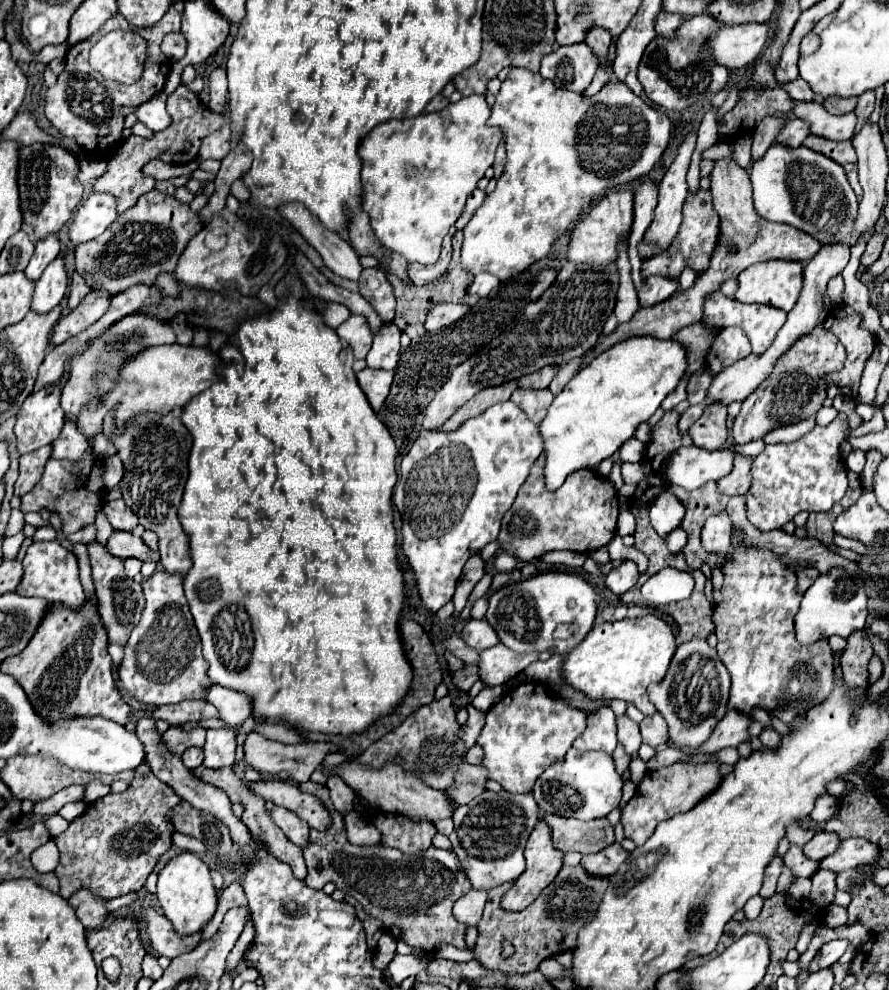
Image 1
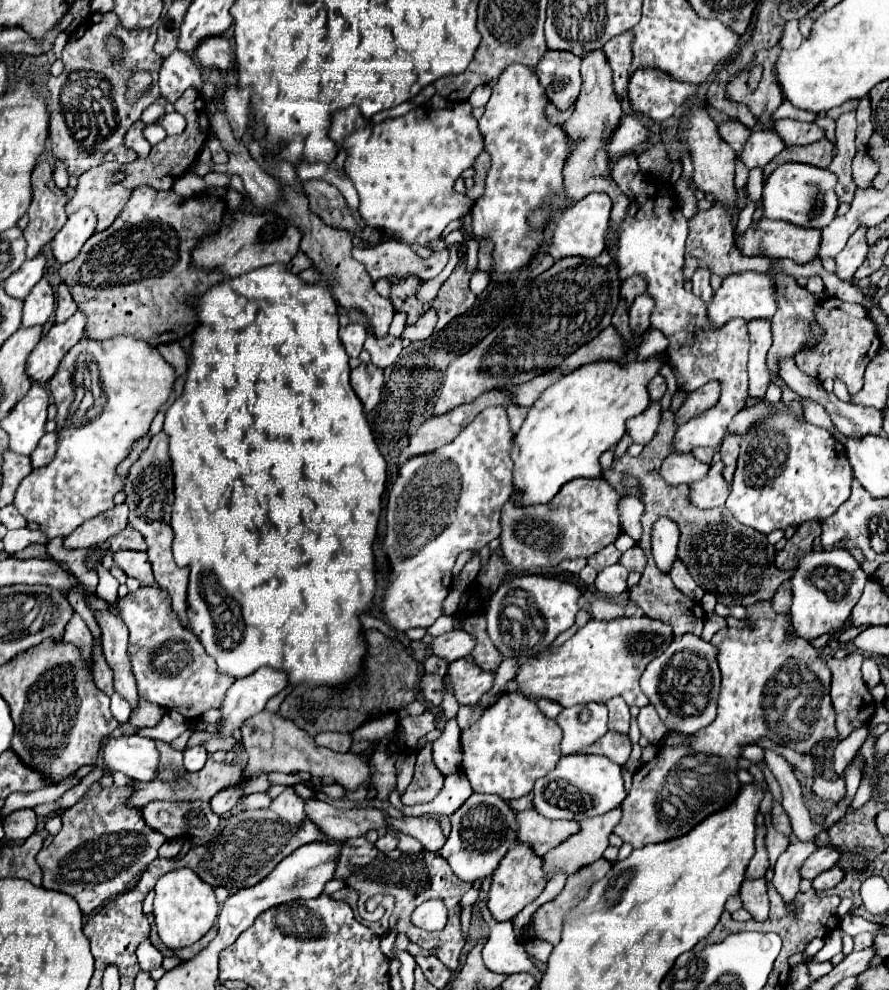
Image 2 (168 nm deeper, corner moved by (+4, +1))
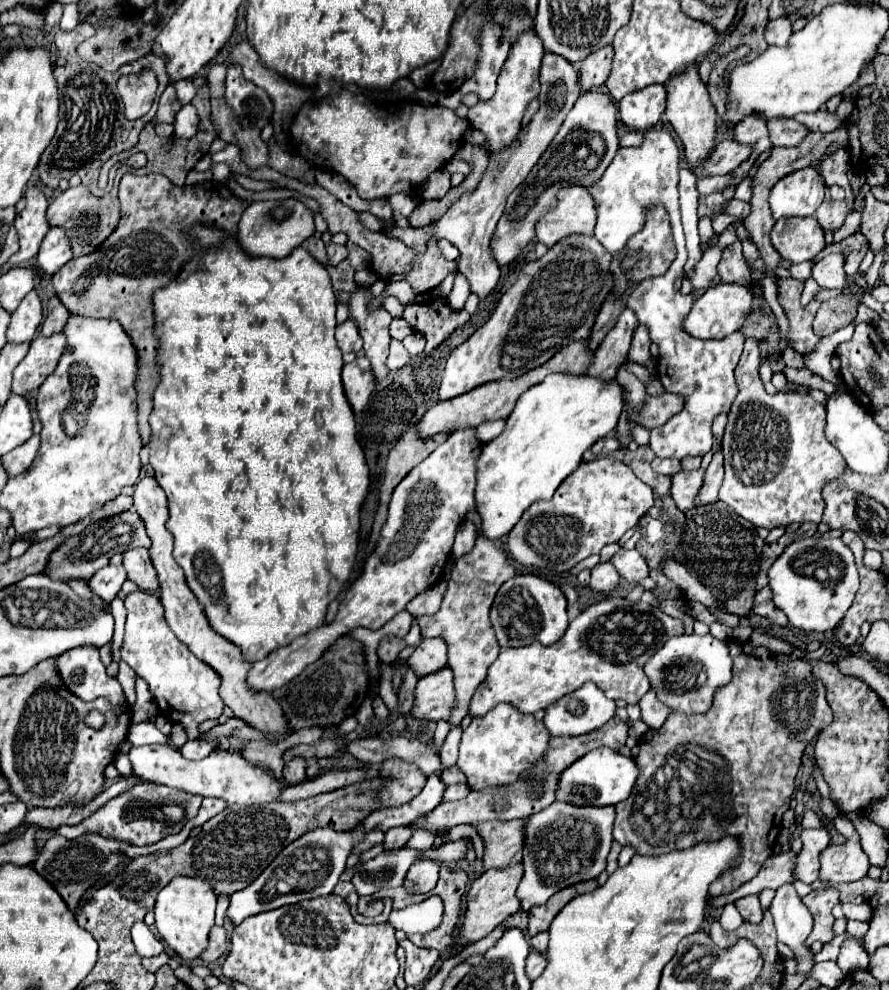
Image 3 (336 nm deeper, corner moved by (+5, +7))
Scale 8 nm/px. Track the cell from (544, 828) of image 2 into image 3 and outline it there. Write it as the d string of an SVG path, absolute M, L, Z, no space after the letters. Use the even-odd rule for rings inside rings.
M523 819L521 821L485 821L477 823L477 833L483 839L483 871L505 869L521 863L523 847Z

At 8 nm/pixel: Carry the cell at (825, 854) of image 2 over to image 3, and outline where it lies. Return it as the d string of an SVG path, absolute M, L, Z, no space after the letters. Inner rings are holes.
M793 851L769 857L761 871L747 883L743 883L741 887L737 887L735 891L727 893L727 895L719 895L719 897L711 897L707 901L709 907L717 909L717 907L725 907L727 903L735 903L737 899L745 897L745 895L755 895L761 893L763 889L777 889L783 883L795 883L793 879L793 863L795 863L797 855L793 855Z

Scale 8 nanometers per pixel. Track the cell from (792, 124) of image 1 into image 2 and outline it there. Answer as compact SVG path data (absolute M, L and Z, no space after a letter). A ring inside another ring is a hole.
M756 127L744 147L744 153L740 155L740 159L746 163L748 169L760 165L764 167L768 161L772 161L782 149L784 149L784 141L778 137L778 133L774 129L762 129Z

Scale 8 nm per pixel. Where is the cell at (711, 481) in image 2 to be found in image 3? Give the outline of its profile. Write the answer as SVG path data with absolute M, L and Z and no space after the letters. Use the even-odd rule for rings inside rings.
M703 469L679 471L679 473L671 475L671 497L673 497L679 511L687 511L695 505L693 497L701 489L703 475L705 475Z

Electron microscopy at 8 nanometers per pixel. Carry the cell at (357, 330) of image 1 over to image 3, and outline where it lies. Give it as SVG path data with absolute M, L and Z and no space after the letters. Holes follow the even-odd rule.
M347 319L345 323L337 325L337 331L335 331L335 339L337 339L337 347L343 351L343 353L357 353L361 349L361 335L357 331L357 323Z

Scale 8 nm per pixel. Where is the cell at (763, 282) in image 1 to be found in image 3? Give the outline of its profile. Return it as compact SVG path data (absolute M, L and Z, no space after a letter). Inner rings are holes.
M719 283L715 287L709 287L707 293L693 303L693 309L689 311L681 327L683 331L687 331L697 339L723 339L733 331L737 331L737 327L745 323L749 313L751 313L751 291L743 285Z

